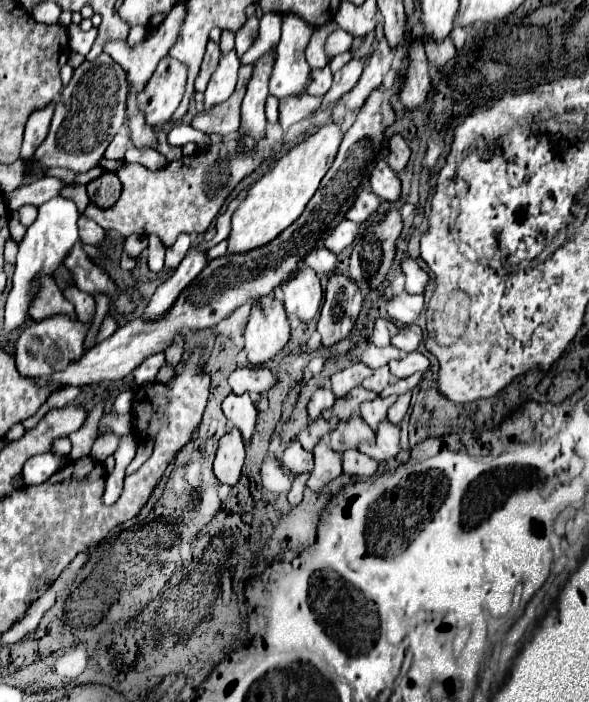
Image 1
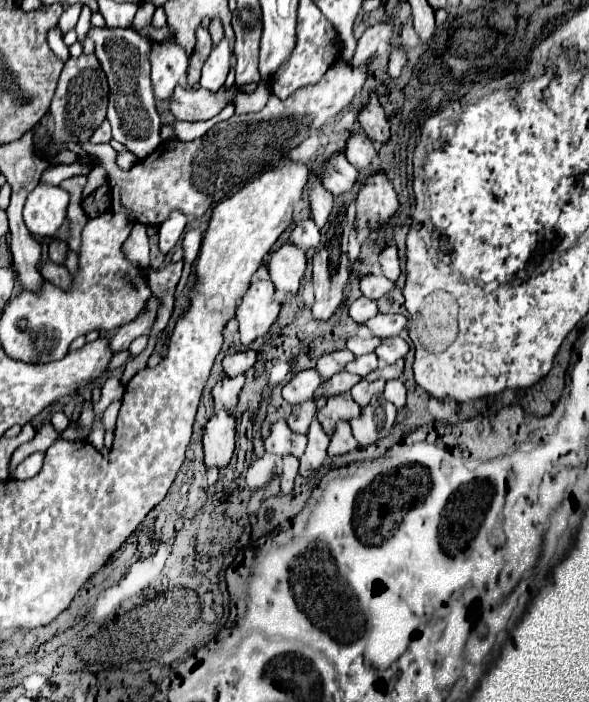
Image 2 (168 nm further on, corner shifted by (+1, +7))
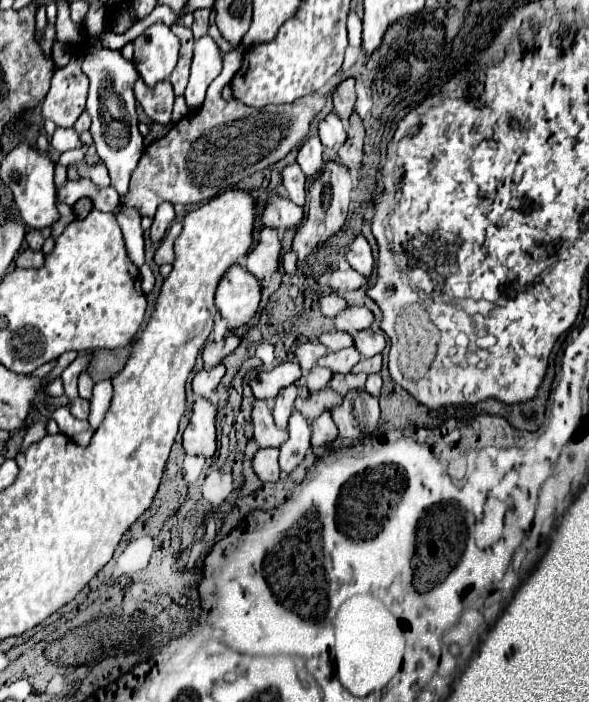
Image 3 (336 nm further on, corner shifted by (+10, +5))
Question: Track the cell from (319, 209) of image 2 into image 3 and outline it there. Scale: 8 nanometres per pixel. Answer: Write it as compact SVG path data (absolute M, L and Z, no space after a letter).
M291 163L287 165L283 171L281 171L281 177L283 177L283 187L287 189L289 193L289 199L297 205L305 205L305 189L307 189L307 177L301 173L299 165L297 163Z

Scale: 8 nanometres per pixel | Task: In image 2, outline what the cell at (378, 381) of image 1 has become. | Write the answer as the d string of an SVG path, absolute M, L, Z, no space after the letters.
M376 353L356 357L356 361L354 361L354 363L346 365L346 371L356 373L356 375L360 375L360 377L366 377L366 375L368 375L368 373L372 373L374 369L378 369L378 355L376 355Z

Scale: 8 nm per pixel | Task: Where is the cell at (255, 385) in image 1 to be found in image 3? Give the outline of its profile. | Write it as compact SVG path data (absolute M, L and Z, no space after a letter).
M231 333L231 335L227 335L227 337L221 339L221 341L207 343L207 345L203 347L203 351L201 351L203 365L205 365L205 367L209 367L209 365L219 365L225 355L229 355L229 353L233 353L233 351L237 349L239 341L241 341L241 339Z

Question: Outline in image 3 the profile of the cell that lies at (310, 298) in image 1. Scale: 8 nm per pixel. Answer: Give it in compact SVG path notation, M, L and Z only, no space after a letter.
M261 227L257 245L247 253L247 271L253 273L257 279L261 279L265 273L273 273L279 267L279 235L271 227Z

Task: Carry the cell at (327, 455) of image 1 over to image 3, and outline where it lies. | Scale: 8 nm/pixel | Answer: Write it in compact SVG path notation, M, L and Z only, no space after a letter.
M297 409L289 417L287 431L289 431L289 439L279 445L279 451L281 451L279 467L281 467L283 475L291 473L303 461L307 449L311 447L311 443L309 443L309 437L311 437L309 423Z

